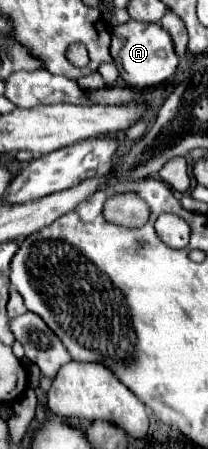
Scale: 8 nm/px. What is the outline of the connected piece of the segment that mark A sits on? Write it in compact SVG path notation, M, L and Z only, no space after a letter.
M129 21L125 25L117 25L111 31L111 57L119 69L121 79L125 85L131 89L145 89L163 83L169 79L179 63L179 57L173 51L173 41L169 33L161 25L151 25L151 23L141 23L141 21Z

